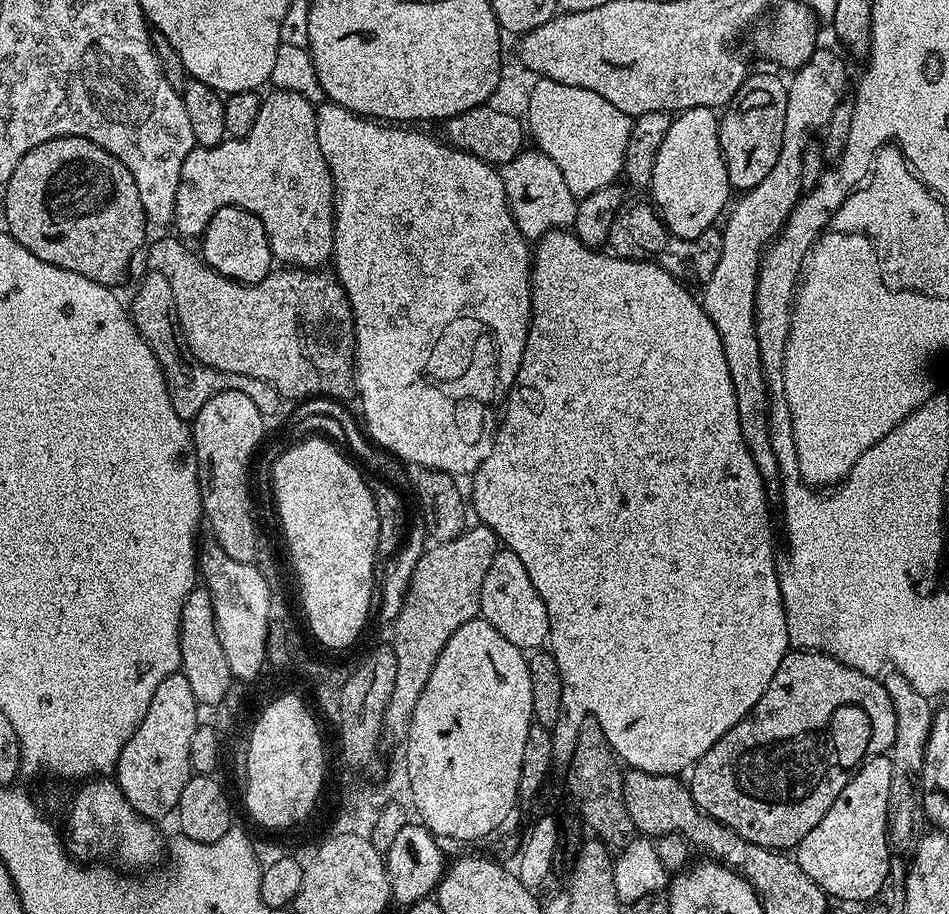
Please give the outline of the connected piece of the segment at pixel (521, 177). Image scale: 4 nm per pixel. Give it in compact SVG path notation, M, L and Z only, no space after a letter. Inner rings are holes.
M525 148L501 165L499 174L515 224L530 242L539 241L547 232L568 228L575 223L579 201L568 189L558 164L546 153L537 148Z

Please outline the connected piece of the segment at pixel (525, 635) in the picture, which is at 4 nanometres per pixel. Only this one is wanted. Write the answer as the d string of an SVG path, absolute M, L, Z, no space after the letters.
M500 550L490 562L486 578L482 578L480 616L515 648L540 650L545 647L548 639L546 606L538 590L534 590L534 582L530 582L530 574L526 574L526 566L522 566L522 558L518 558L518 554Z

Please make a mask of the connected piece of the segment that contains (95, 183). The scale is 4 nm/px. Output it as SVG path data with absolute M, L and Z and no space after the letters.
M85 136L56 137L34 146L18 162L2 190L4 220L8 223L7 235L26 246L26 250L30 250L34 258L42 258L42 262L50 262L50 266L82 274L82 278L90 278L90 282L116 286L127 274L136 251L140 252L145 247L146 217L134 174L130 174L130 170L126 170L126 166L118 162L118 158L114 158L106 150L102 150L102 146L90 142Z

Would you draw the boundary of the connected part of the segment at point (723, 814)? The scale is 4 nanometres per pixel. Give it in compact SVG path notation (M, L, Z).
M789 650L782 658L782 662L778 662L778 670L774 673L774 678L770 678L770 686L766 686L766 694L762 694L762 698L758 698L758 702L748 711L748 715L744 719L739 720L730 730L726 730L726 734L722 734L722 738L718 738L718 742L714 742L714 746L710 746L710 750L706 750L706 754L702 754L700 761L692 765L690 769L692 797L696 805L707 816L725 824L748 843L773 850L792 850L802 842L802 838L806 838L806 834L810 834L810 830L814 830L814 826L818 826L818 822L822 822L822 818L826 818L826 810L830 810L830 806L834 806L834 798L838 798L838 794L842 794L852 773L865 760L869 759L870 753L873 751L871 748L877 744L880 747L877 749L888 750L894 740L894 703L877 677L866 674L862 670L854 670L854 666L846 666L835 660L833 656L827 656L825 652Z

